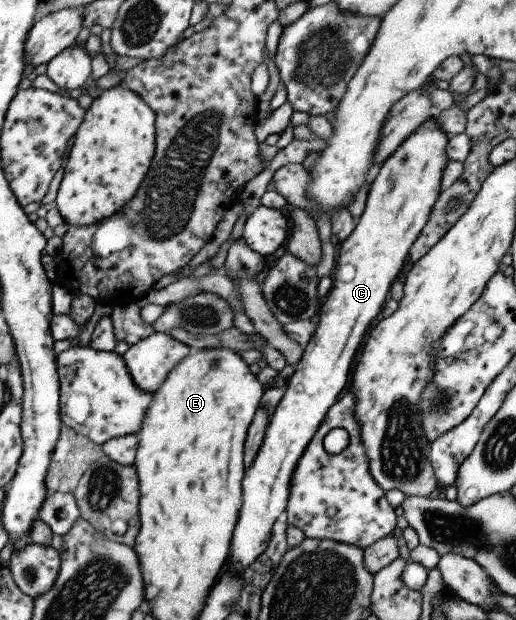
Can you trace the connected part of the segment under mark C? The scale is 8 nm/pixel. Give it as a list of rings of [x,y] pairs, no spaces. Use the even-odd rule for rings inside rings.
[[[427,119],[409,133],[395,153],[379,167],[379,175],[371,179],[373,183],[369,185],[365,209],[351,235],[340,243],[333,285],[329,295],[321,300],[319,327],[309,337],[301,358],[293,367],[293,374],[285,381],[285,393],[271,414],[257,455],[251,467],[244,470],[243,505],[229,553],[233,573],[237,575],[239,571],[242,575],[267,547],[273,521],[285,511],[295,463],[331,405],[349,387],[352,367],[364,339],[379,320],[391,283],[401,271],[409,248],[427,223],[431,207],[441,191],[440,180],[449,161],[445,155],[448,137],[433,119]]]

